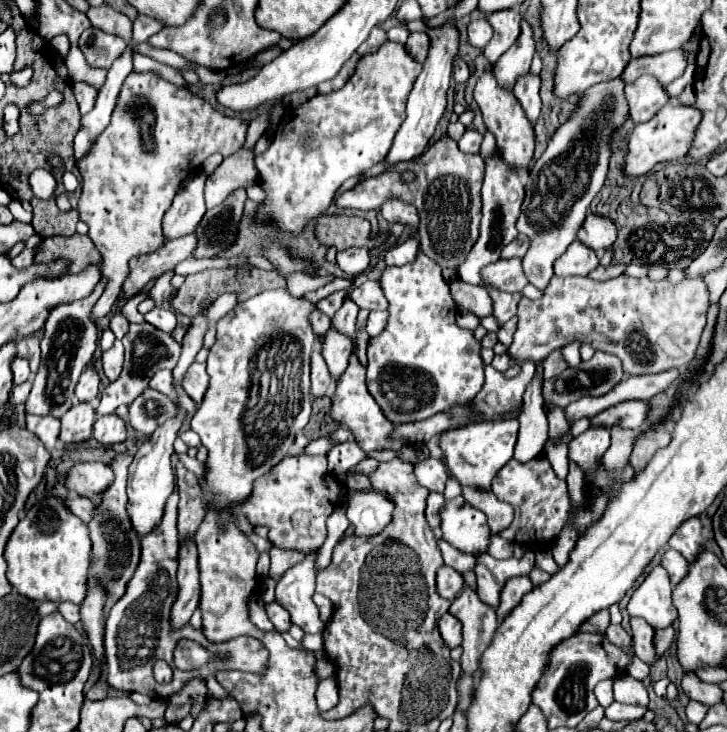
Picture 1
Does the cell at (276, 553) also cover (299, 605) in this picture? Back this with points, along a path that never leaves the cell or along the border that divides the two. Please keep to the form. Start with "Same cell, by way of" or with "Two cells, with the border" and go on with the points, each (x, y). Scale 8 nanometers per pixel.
Two cells, with the border (277, 581), (283, 577), (287, 570), (301, 563), (306, 555)

